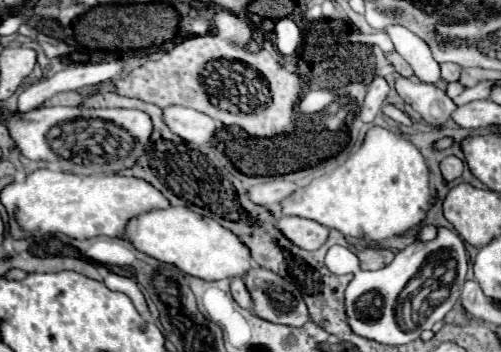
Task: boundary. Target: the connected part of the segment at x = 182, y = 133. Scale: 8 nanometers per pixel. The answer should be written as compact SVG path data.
M187 106L163 108L163 122L173 134L179 134L179 138L191 144L207 144L217 128L217 122L207 114L201 114Z

